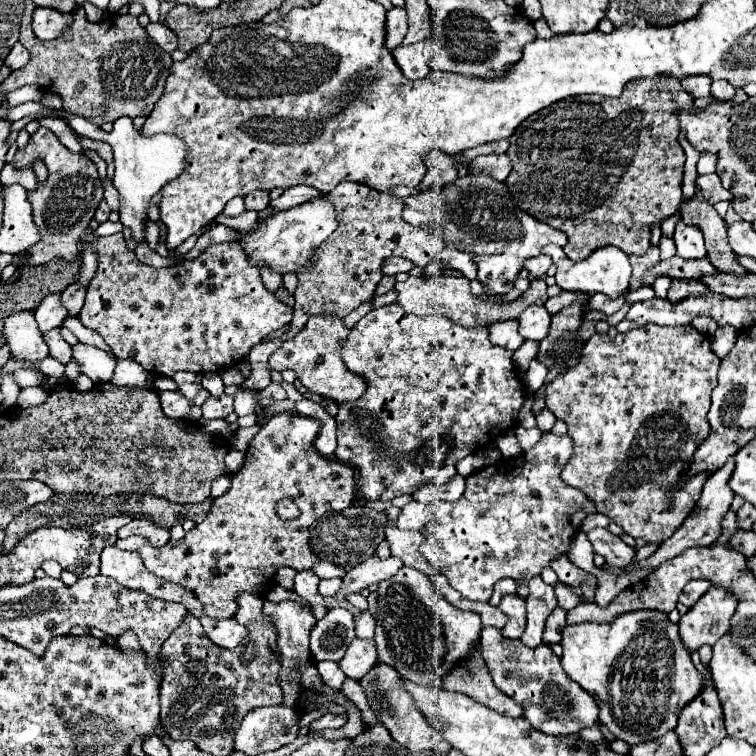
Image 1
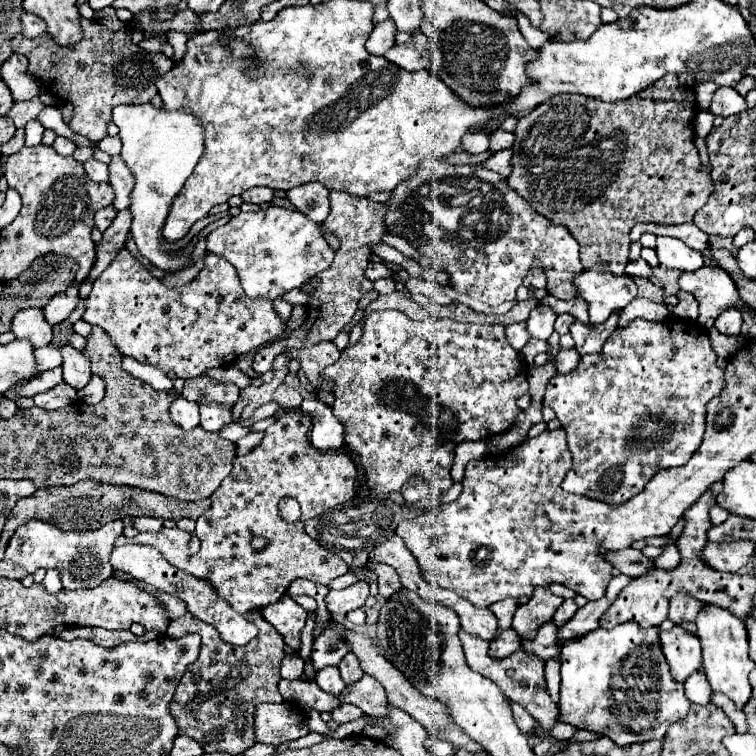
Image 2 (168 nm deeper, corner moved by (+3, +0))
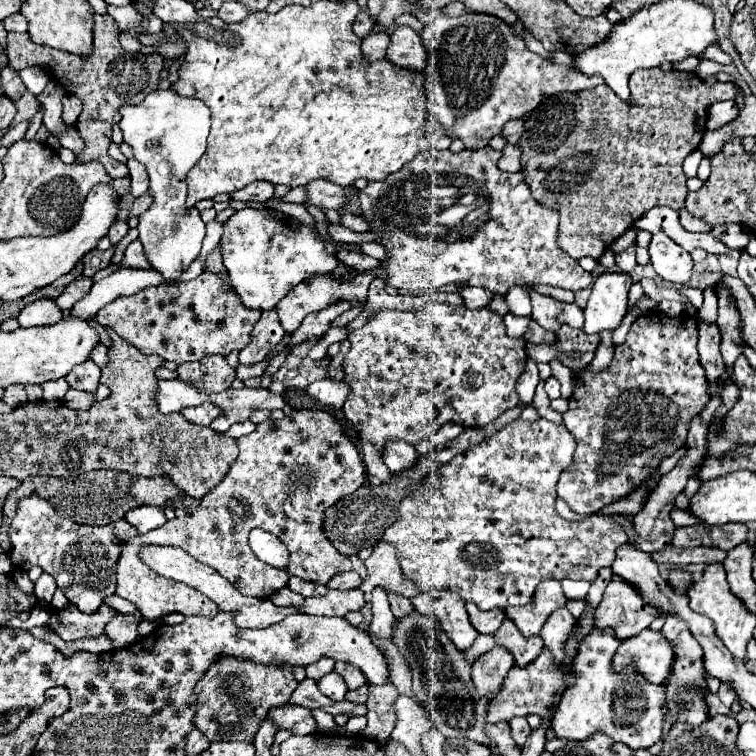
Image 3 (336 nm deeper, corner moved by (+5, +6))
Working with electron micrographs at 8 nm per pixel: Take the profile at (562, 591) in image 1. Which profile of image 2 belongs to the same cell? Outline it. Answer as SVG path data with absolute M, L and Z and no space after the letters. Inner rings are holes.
M565 600L565 602L557 608L553 620L555 620L555 624L563 626L567 620L571 620L571 616L575 616L575 612L577 612L577 604L575 604L573 600Z

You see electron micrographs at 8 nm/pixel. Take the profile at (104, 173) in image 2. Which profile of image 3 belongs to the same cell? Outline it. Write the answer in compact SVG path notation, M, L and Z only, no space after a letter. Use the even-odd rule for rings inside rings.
M65 124L65 130L61 134L57 134L57 140L63 148L69 148L71 152L79 152L81 148L85 148L83 144L83 138L79 136L79 130L75 124Z

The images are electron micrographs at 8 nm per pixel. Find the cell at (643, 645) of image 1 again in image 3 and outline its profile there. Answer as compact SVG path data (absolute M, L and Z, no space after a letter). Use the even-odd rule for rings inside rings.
M595 630L593 634L589 634L589 638L581 642L579 654L575 658L575 684L563 694L551 720L551 728L557 732L559 738L587 740L593 734L603 732L611 740L619 740L633 750L651 748L661 738L661 726L667 712L665 686L653 686L651 682L645 682L639 674L633 674L633 670L613 674L609 662L619 644L621 640L613 638L609 630Z

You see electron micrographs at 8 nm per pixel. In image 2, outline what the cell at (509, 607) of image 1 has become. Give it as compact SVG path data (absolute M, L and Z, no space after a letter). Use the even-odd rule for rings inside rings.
M507 628L503 632L497 634L497 638L491 640L491 656L495 658L503 658L503 656L509 656L511 652L517 652L521 648L521 636L513 630L513 628Z

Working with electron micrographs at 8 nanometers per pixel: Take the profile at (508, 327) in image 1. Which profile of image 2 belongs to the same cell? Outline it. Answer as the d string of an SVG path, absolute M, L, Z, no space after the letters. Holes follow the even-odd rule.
M525 322L509 324L509 326L505 328L505 334L507 334L509 344L511 344L515 350L521 350L521 348L527 344L527 340L529 340L527 330L525 330Z

